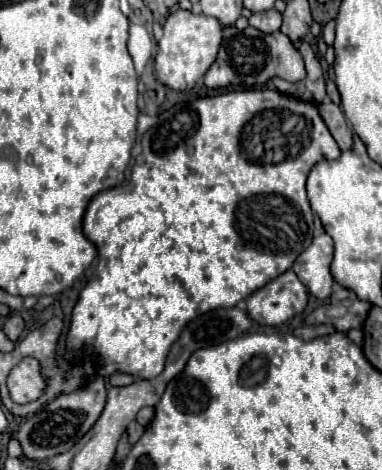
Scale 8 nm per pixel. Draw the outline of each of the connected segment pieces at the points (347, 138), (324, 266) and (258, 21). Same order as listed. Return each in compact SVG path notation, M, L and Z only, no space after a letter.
M325 98L325 100L319 104L319 112L321 112L321 118L325 120L327 128L331 130L335 142L339 144L339 148L341 148L341 150L353 148L353 130L349 128L347 118L345 118L341 106L333 104L331 98Z
M327 234L313 238L311 246L297 256L293 264L293 272L307 286L307 290L325 300L333 290L333 276L329 272L333 260L333 240Z
M275 8L271 10L265 10L265 12L255 12L251 18L249 18L249 24L265 34L269 32L275 32L279 30L281 26L281 12L277 12Z

